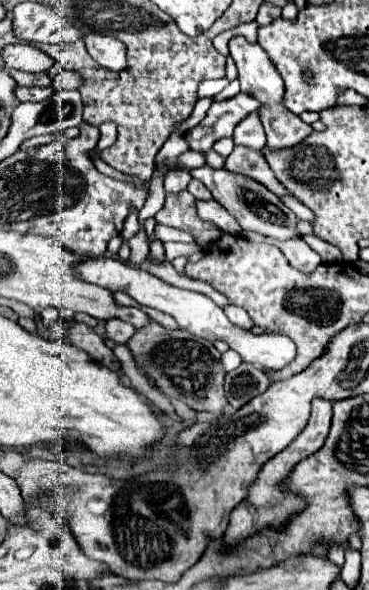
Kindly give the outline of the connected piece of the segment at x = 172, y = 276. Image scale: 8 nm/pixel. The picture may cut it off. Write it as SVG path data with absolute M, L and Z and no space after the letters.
M149 261L149 271L151 271L155 277L163 279L165 283L171 283L171 285L175 285L175 287L183 287L183 289L191 289L191 291L199 291L199 293L207 295L207 297L213 299L219 307L227 307L227 305L231 305L229 299L227 299L223 293L217 293L209 283L195 281L195 279L189 279L189 277L177 273L175 267L173 267L171 263L167 263L167 261L165 261L165 263Z

